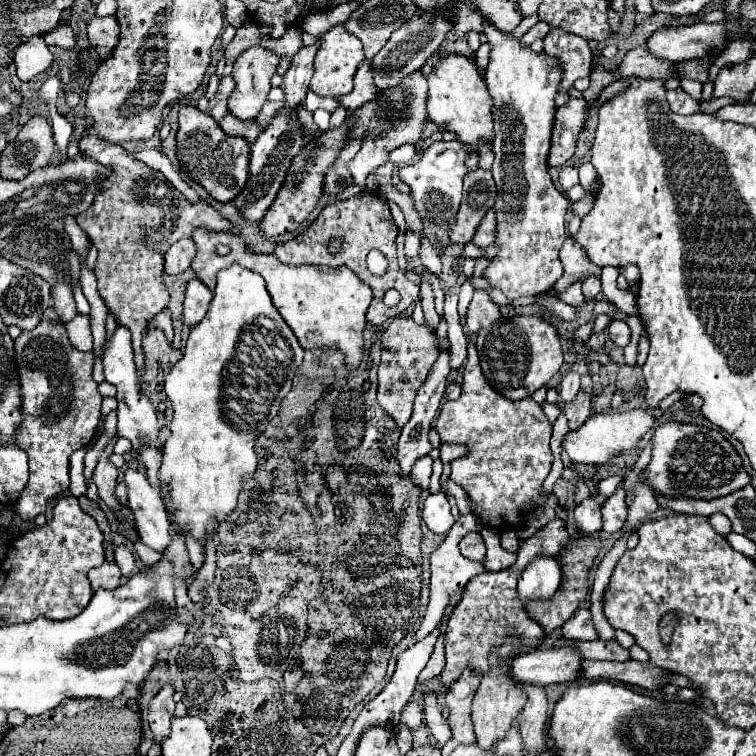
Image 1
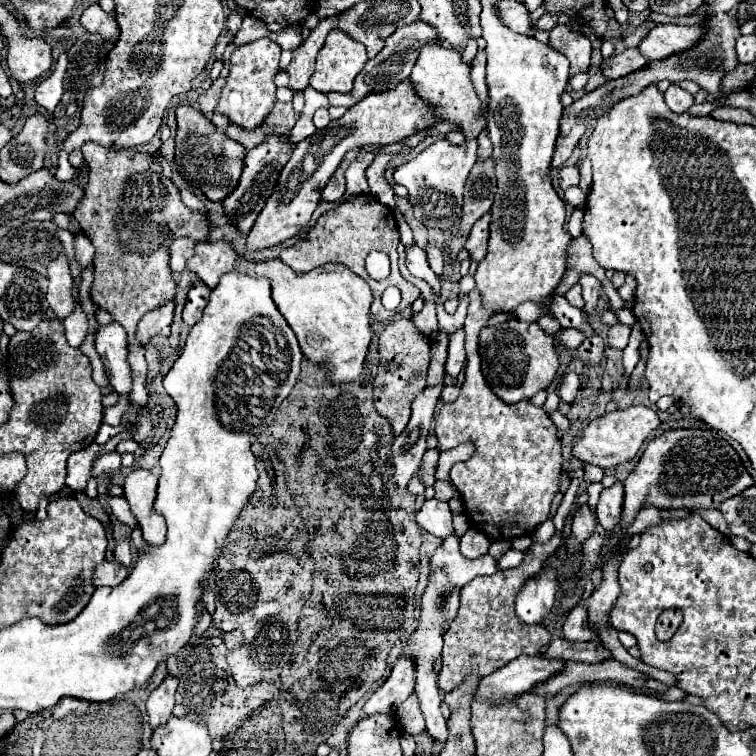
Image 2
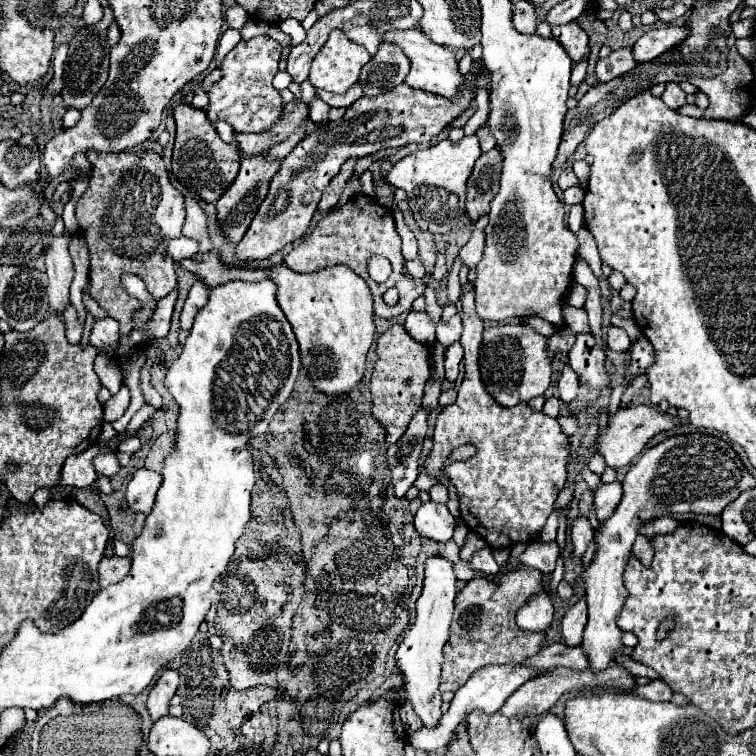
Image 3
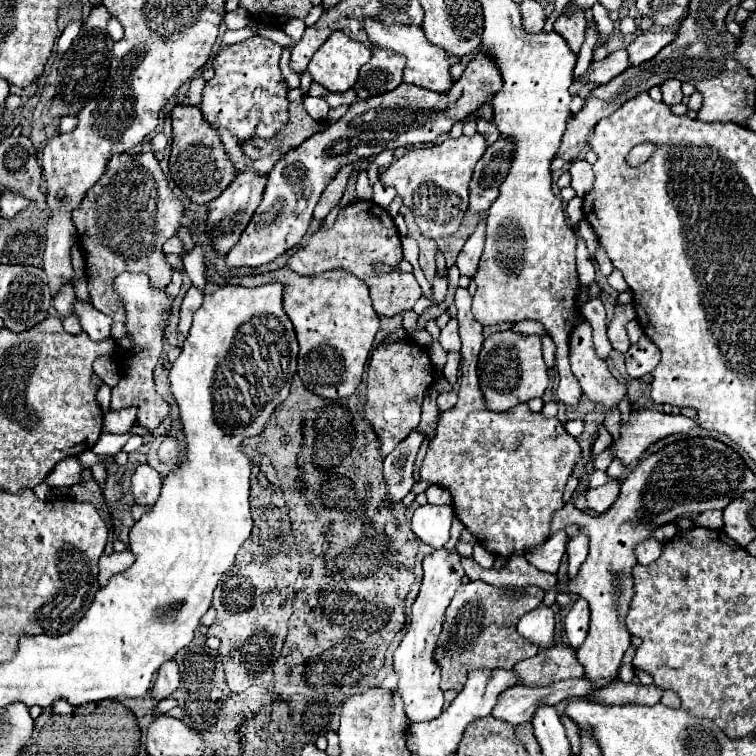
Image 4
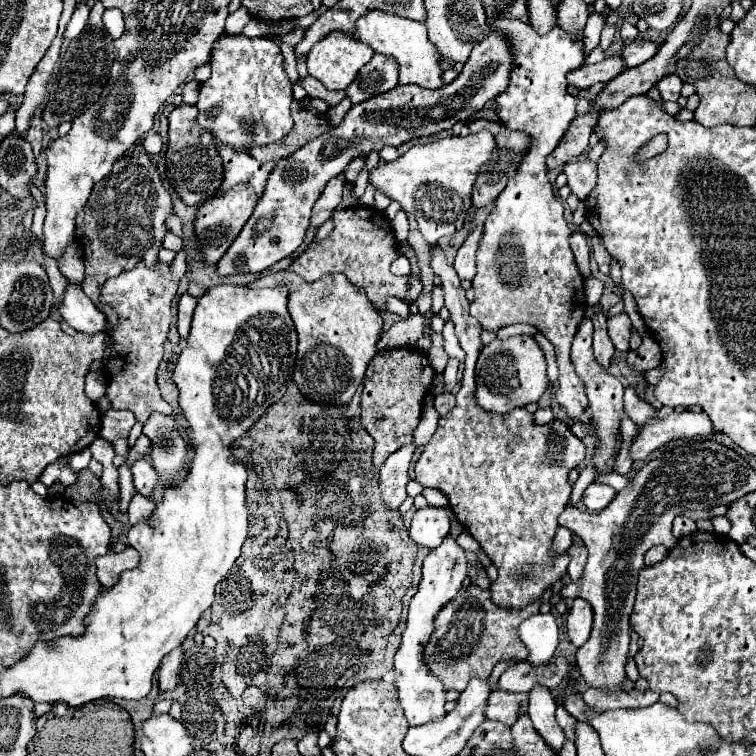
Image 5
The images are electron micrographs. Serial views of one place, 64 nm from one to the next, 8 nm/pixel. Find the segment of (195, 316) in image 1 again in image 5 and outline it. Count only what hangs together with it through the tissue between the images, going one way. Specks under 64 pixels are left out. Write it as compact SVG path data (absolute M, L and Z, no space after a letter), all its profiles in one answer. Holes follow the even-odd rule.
M182 294L180 302L178 302L178 334L182 340L188 338L188 332L190 332L190 320L192 320L192 314L194 314L194 308L196 308L196 300L188 294Z

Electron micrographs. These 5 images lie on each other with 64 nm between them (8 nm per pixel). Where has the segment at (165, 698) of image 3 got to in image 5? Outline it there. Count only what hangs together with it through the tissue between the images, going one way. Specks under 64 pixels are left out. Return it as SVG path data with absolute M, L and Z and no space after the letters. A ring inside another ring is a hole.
M178 646L176 650L172 650L168 656L164 656L160 670L158 670L158 684L160 684L160 692L172 690L176 686L176 674L178 674L178 666L182 662L184 650L182 646Z

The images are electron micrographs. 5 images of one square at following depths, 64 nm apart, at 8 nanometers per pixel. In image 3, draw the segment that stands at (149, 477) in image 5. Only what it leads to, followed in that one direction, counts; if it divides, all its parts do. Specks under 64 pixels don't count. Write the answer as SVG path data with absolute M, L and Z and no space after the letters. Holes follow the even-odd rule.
M138 468L126 486L126 500L134 512L148 514L154 506L156 492L162 484L162 476L148 468Z

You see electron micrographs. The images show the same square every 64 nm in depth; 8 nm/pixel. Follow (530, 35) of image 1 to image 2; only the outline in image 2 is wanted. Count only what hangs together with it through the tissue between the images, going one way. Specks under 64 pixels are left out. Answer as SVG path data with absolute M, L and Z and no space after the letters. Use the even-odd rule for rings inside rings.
M546 12L544 16L540 16L540 20L534 24L534 30L540 28L540 30L552 30L556 24L558 24L558 18L556 12Z

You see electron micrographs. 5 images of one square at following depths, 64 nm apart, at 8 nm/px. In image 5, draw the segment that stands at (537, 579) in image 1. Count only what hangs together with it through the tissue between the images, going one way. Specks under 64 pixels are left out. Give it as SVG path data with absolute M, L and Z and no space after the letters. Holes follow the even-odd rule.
M552 614L530 616L518 626L518 636L530 652L526 662L534 668L546 666L558 646L558 626Z

